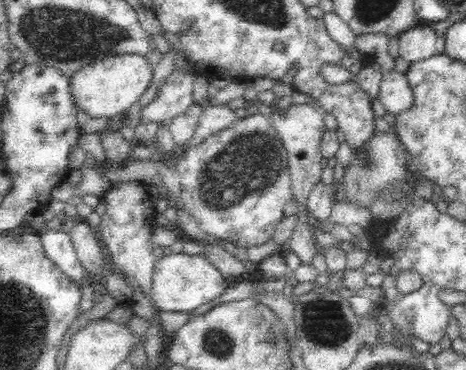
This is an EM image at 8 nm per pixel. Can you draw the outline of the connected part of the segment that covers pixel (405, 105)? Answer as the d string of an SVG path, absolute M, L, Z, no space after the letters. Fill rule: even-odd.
M395 70L383 73L378 98L388 113L398 115L410 110L414 106L414 91L406 73Z

